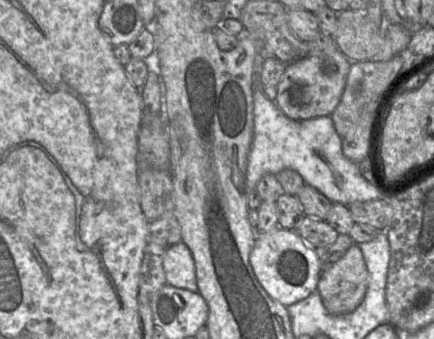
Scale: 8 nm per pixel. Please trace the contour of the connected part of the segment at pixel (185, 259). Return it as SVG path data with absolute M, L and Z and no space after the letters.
M179 242L165 250L163 269L166 284L198 293L194 260L186 244Z

